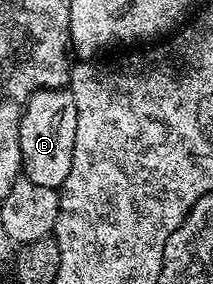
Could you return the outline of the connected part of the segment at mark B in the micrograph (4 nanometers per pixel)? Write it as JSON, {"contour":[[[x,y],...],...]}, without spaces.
{"contour":[[[64,86],[39,88],[28,99],[24,116],[20,119],[20,149],[22,150],[22,172],[27,180],[37,186],[50,186],[57,190],[63,188],[66,174],[70,174],[74,154],[74,130],[78,130],[78,106],[74,106],[74,94]]]}

